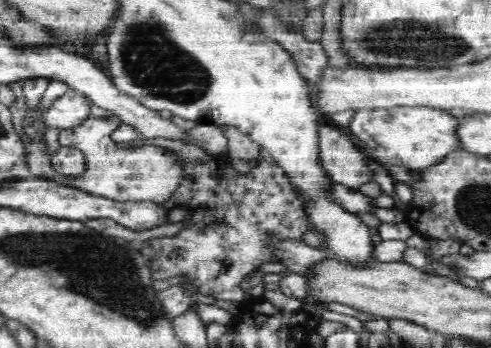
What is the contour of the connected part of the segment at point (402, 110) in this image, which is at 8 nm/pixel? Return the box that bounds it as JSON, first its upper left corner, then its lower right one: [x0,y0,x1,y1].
[350,106,460,169]

